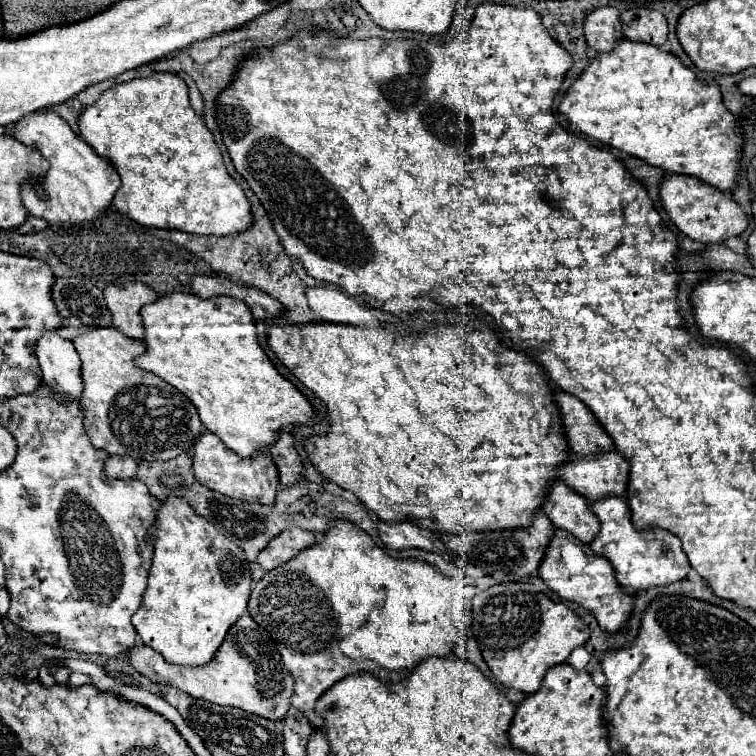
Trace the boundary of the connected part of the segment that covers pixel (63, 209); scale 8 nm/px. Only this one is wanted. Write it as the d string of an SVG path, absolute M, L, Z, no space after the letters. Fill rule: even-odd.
M46 110L28 114L12 124L10 136L26 146L40 150L42 156L50 162L46 176L36 180L28 178L20 184L20 196L28 214L44 218L50 224L80 224L90 222L104 210L108 210L108 206L112 204L112 196L120 186L120 178L104 158L92 152L92 148L72 132L62 116ZM34 184L40 184L42 194L34 188Z

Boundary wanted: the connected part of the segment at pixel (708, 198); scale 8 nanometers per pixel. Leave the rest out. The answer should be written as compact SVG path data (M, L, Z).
M668 174L660 184L660 200L674 226L688 238L698 240L702 244L716 244L722 242L722 238L738 236L748 226L744 210L728 194L694 176Z

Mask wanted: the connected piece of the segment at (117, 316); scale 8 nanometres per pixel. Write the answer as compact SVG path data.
M126 282L126 286L106 286L102 290L106 306L112 314L112 326L128 338L142 340L144 326L140 308L158 298L158 294L144 282Z

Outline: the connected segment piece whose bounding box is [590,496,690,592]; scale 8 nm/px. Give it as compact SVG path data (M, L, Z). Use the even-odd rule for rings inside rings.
M606 496L602 500L594 500L590 504L590 508L596 514L596 518L600 520L600 532L590 542L590 548L596 554L606 556L610 560L610 564L616 572L618 584L622 584L630 592L636 592L636 590L644 590L650 586L670 584L670 582L686 578L686 574L690 570L690 562L688 562L686 554L682 552L678 536L674 536L672 532L666 532L664 528L658 528L658 526L650 526L646 530L636 530L630 520L628 504L622 496Z

